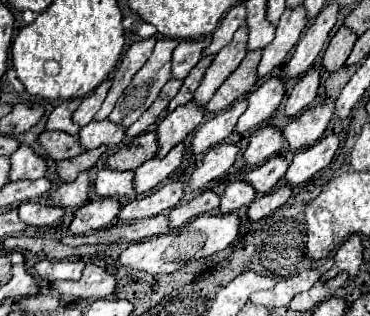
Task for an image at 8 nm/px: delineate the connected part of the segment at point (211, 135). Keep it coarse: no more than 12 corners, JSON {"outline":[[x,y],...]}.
{"outline":[[246,98],[204,122],[192,140],[202,154],[224,142],[244,114]]}

